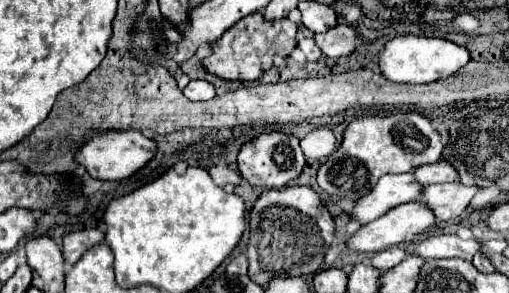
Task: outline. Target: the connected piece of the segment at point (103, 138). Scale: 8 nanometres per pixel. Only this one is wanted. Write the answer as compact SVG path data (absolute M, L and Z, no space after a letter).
M139 131L127 133L95 133L77 153L77 161L87 167L89 175L103 181L123 181L141 171L157 153L157 143Z

